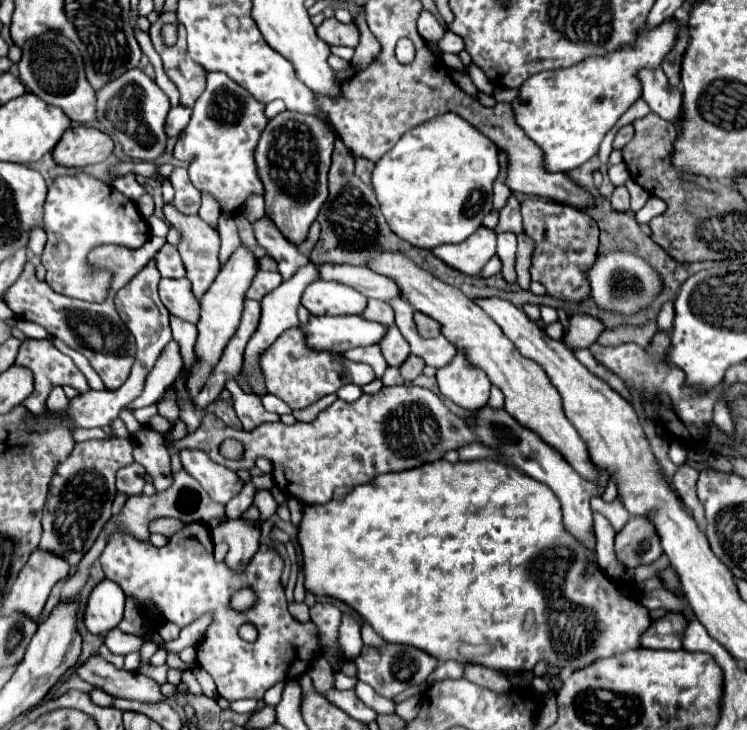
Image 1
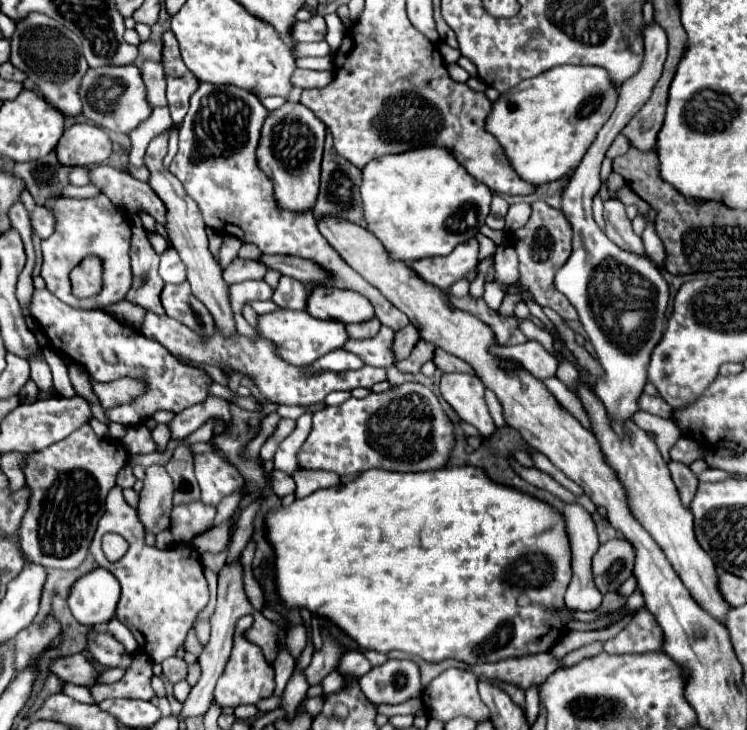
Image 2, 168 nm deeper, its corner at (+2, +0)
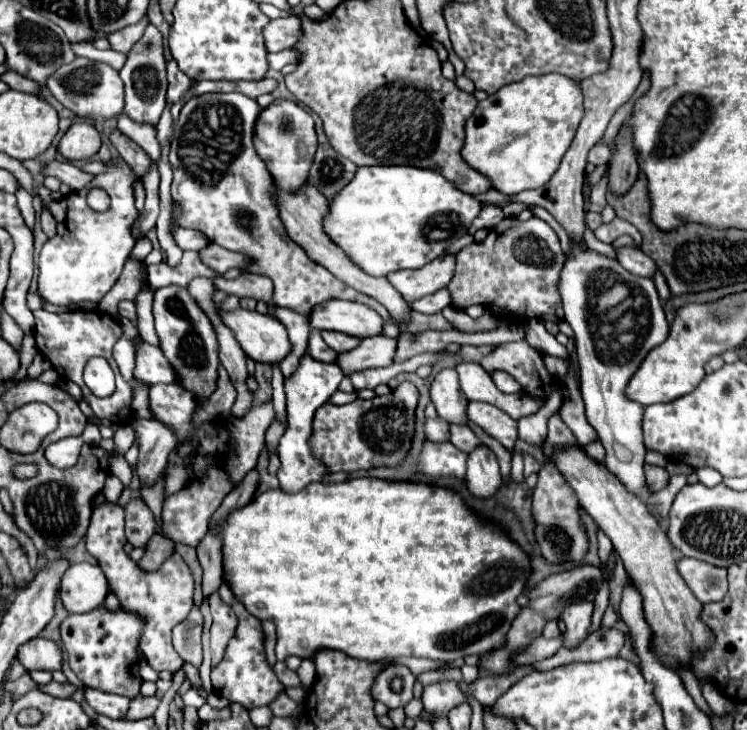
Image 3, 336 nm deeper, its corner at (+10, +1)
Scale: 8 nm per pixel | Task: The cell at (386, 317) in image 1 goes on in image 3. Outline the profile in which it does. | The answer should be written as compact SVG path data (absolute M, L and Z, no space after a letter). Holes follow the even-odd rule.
M323 331L321 333L323 341L335 351L335 353L343 353L349 349L355 349L361 341L357 341L355 337L345 337L343 333L331 333L331 331Z

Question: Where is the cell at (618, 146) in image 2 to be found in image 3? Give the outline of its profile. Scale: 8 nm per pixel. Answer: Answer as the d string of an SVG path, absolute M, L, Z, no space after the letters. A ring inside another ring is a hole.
M597 143L597 145L593 145L593 147L591 147L587 161L589 161L589 163L593 163L593 165L605 165L605 163L609 161L609 155L611 155L609 147L607 147L607 145L603 145L603 143Z

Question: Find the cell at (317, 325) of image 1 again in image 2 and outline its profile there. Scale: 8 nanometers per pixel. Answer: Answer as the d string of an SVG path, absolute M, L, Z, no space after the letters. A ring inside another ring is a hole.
M279 310L279 312L263 314L259 318L257 332L261 332L261 336L265 336L277 344L277 352L281 354L281 358L285 358L297 366L309 366L317 358L325 356L331 350L343 348L351 340L347 326L343 322L329 322L329 320L313 318L305 310Z

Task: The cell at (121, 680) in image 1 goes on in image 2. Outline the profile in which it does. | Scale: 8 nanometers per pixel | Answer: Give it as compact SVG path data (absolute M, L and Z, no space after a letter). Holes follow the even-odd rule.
M83 654L61 658L51 666L51 670L61 680L71 682L71 684L81 684L81 686L93 686L97 684L97 678L99 678L99 670Z

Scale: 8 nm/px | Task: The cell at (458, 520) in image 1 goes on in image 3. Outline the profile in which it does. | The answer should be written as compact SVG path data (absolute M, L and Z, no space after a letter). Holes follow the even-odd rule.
M349 479L343 483L309 483L299 493L285 493L283 489L269 489L259 493L251 503L231 511L225 521L217 523L217 537L223 541L223 579L233 595L243 601L247 611L257 619L271 619L277 627L277 661L285 661L289 655L309 659L319 649L339 649L355 659L383 661L399 657L427 657L439 661L457 661L467 655L481 655L501 647L505 633L513 617L519 613L517 597L525 589L525 581L531 575L529 557L513 543L499 527L483 523L471 509L465 507L461 497L445 487L423 483L391 483L383 479Z

